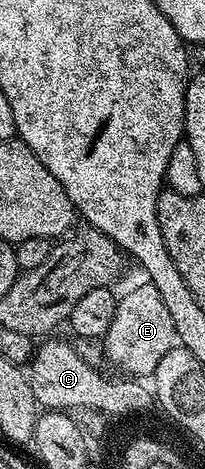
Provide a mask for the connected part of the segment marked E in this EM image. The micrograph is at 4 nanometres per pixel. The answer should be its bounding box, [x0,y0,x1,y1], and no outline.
[102,283,178,375]

